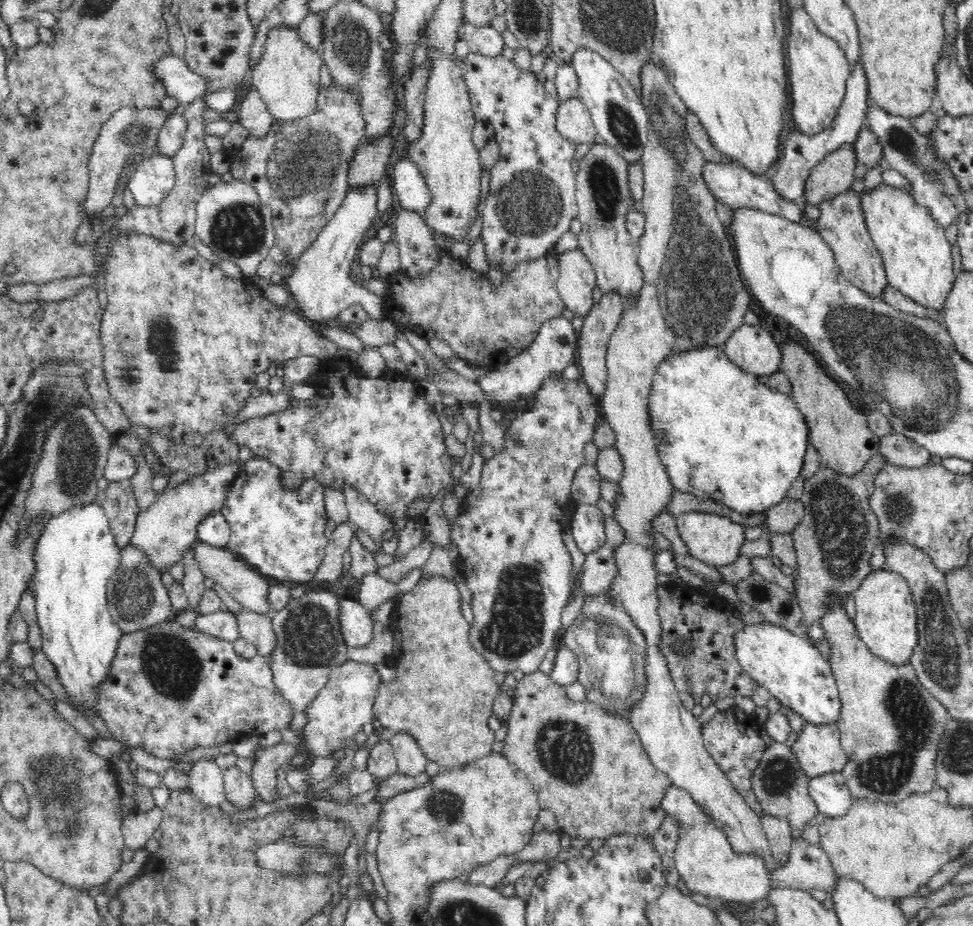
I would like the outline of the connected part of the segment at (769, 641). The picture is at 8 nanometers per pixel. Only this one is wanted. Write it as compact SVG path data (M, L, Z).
M772 621L750 622L731 634L731 647L740 669L768 690L782 705L802 715L807 722L835 721L841 704L830 664L805 638Z

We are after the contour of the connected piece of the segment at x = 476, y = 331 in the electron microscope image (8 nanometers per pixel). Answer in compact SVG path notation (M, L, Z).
M447 253L442 258L442 265L422 280L408 280L401 276L400 272L390 278L394 290L392 298L387 301L390 308L388 313L392 313L420 337L427 339L439 337L448 341L457 356L466 359L467 362L482 364L488 368L498 367L502 362L505 363L524 352L543 322L561 316L564 306L556 290L558 277L559 264L556 254L549 255L520 264L514 270L512 280L502 281L498 294L491 294L487 280L478 277L474 271L466 267L465 263L458 259L454 260Z

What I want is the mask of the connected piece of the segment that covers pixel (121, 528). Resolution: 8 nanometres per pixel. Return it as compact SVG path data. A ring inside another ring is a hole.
M131 479L110 482L101 506L108 518L108 529L115 543L124 549L128 539L133 536L136 515L140 511Z

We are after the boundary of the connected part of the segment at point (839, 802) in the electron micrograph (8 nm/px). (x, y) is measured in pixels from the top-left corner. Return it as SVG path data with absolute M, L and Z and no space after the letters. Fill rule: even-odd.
M840 772L811 778L809 791L819 812L826 817L837 817L848 812L854 797Z

